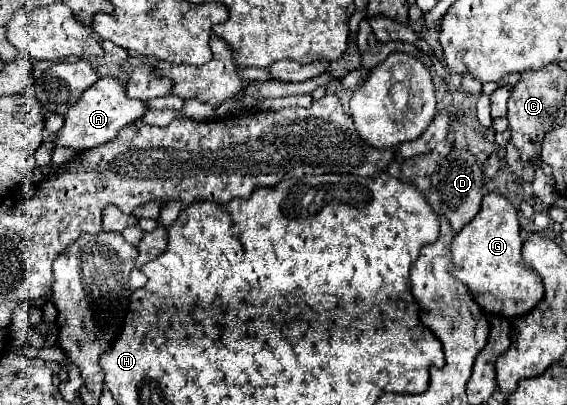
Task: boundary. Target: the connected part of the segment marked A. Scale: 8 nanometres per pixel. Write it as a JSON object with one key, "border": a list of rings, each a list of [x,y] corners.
{"border":[[[111,76],[97,80],[85,94],[81,94],[79,102],[69,108],[65,114],[63,128],[55,134],[55,146],[65,146],[71,150],[89,150],[99,144],[105,144],[117,136],[123,126],[129,126],[133,120],[139,120],[147,112],[147,104],[141,100],[127,98],[125,86]]]}

